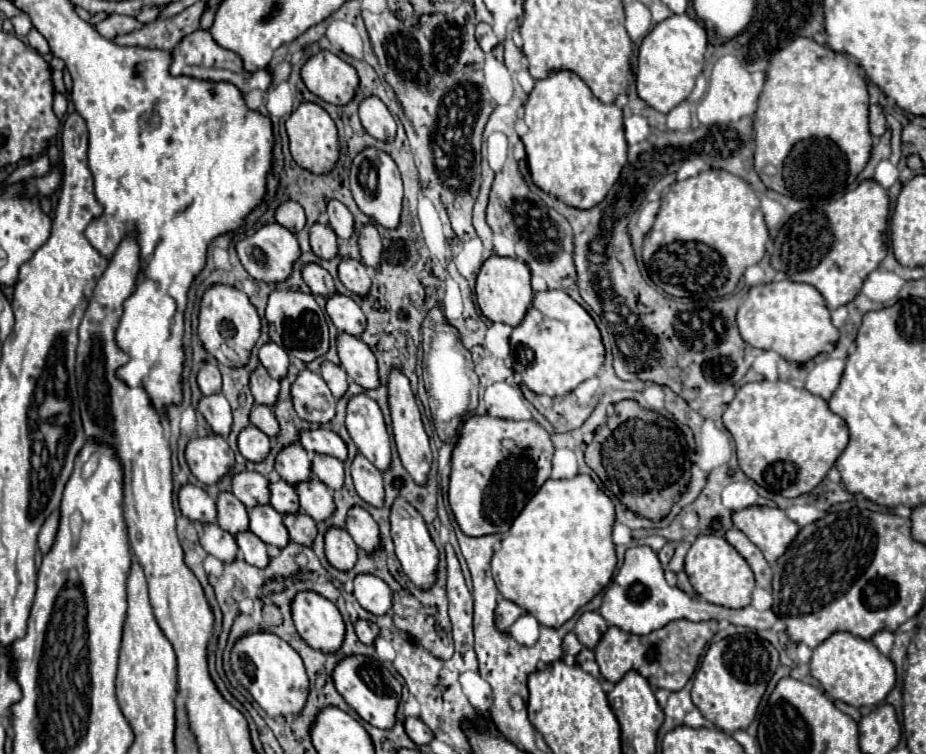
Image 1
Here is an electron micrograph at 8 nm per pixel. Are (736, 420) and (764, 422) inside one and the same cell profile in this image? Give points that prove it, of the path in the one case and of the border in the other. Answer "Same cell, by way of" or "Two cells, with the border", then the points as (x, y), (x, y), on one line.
Same cell, by way of (749, 430)

